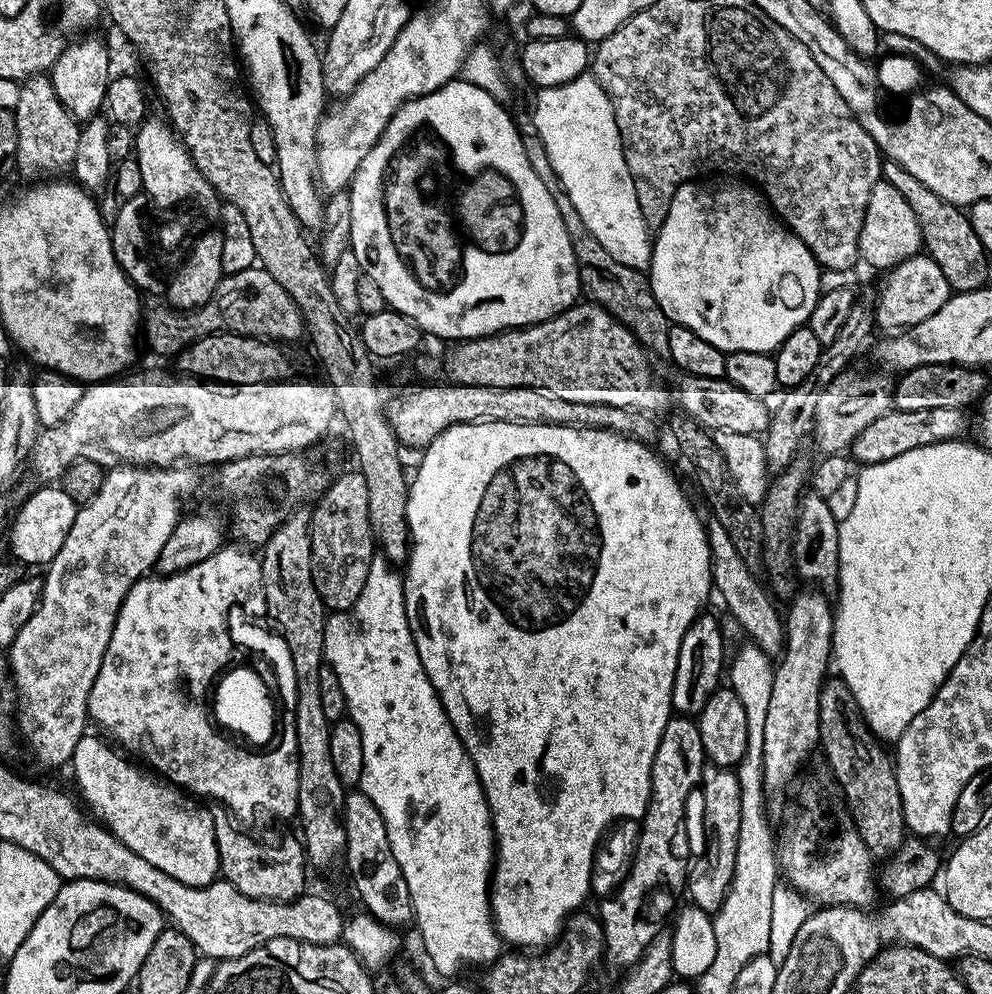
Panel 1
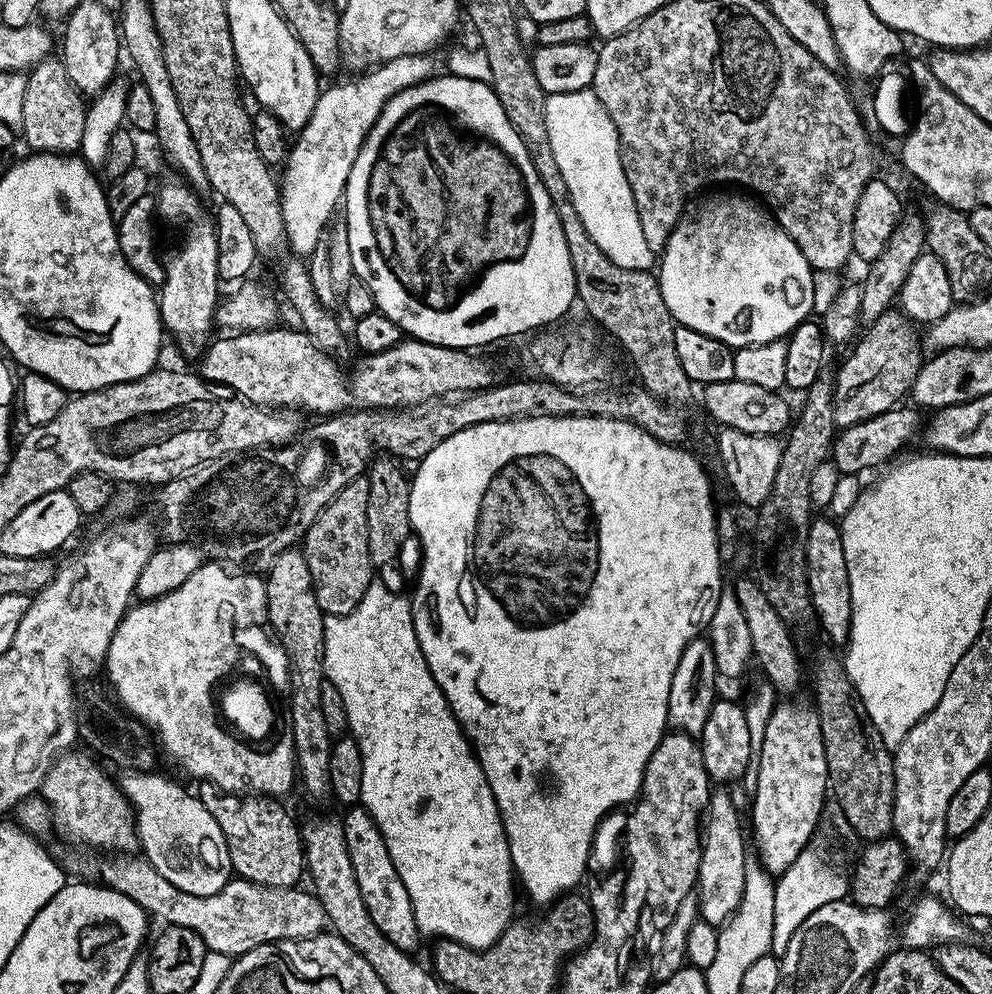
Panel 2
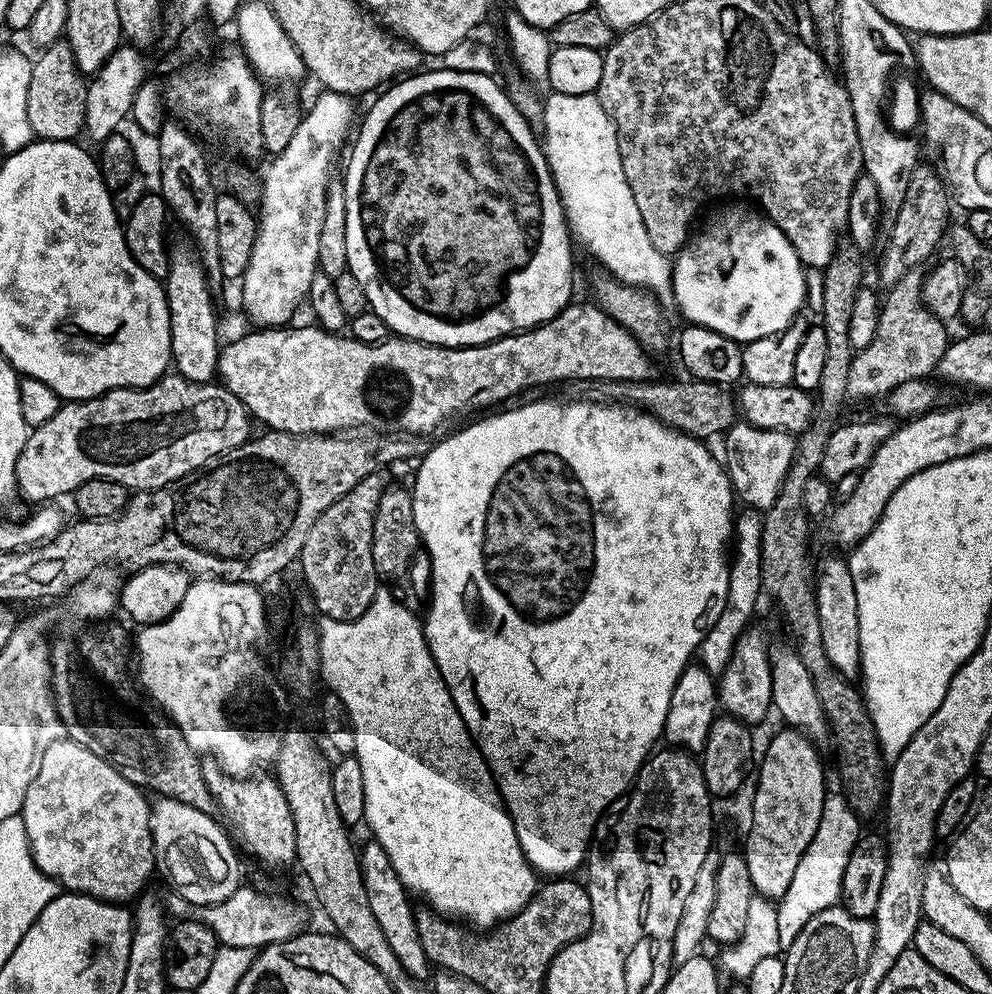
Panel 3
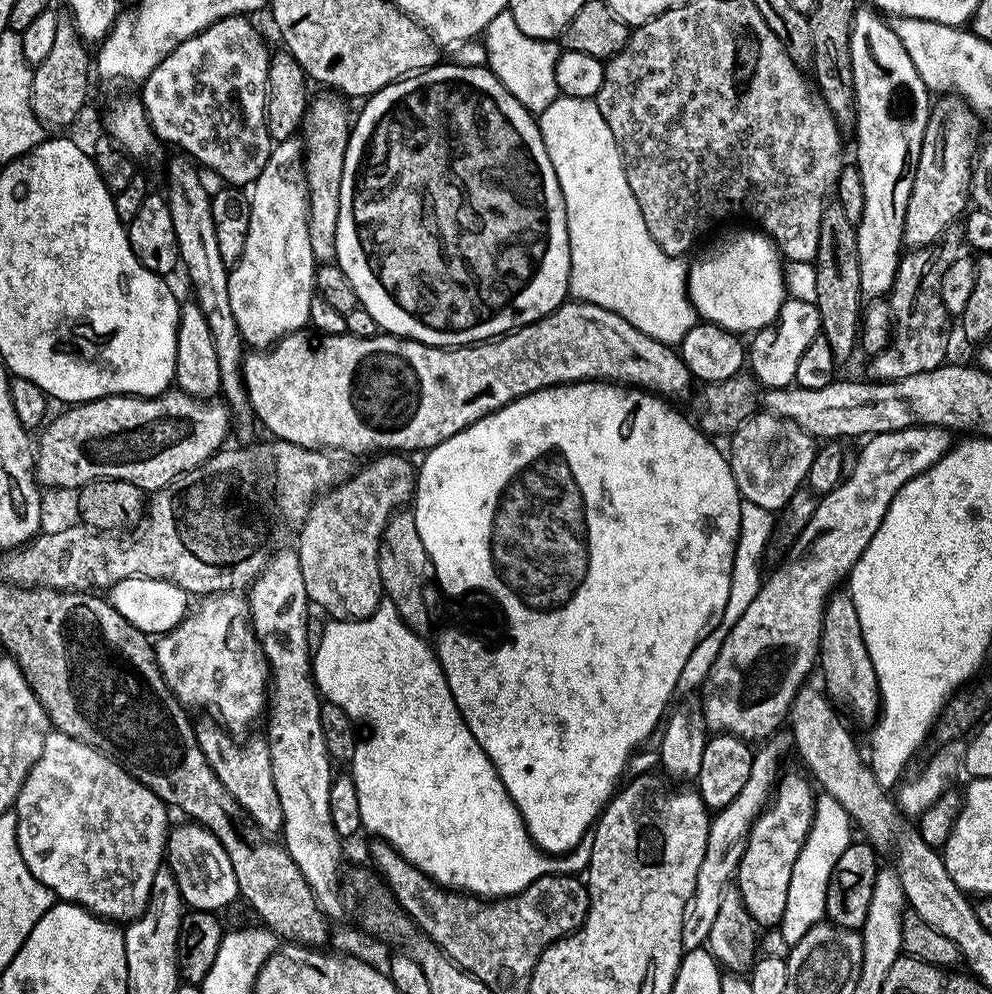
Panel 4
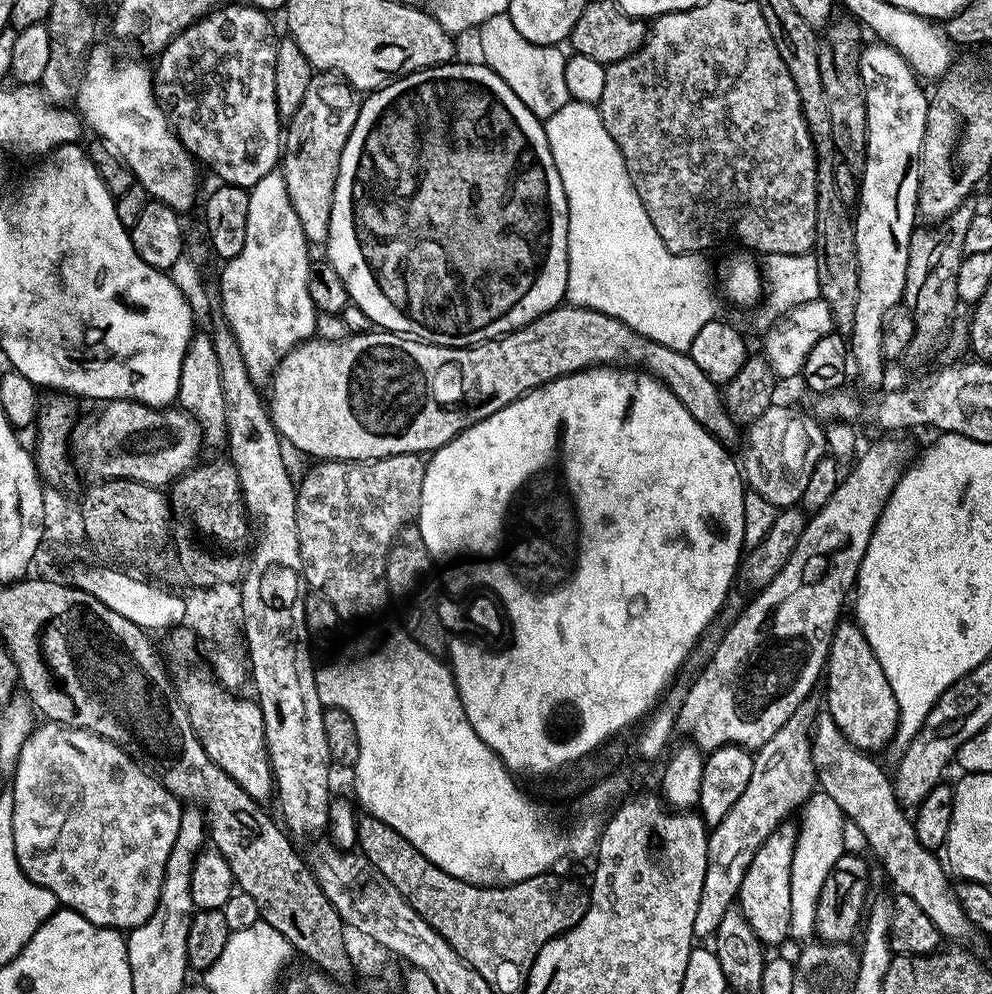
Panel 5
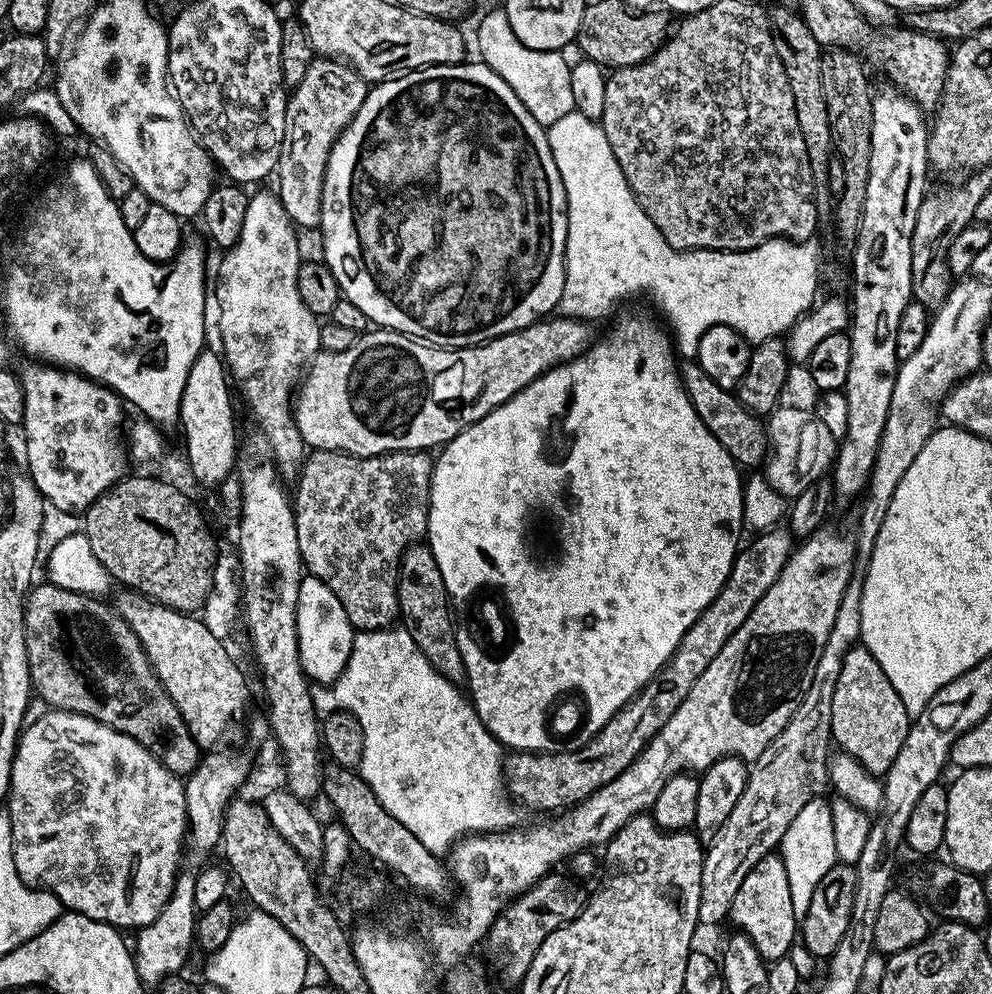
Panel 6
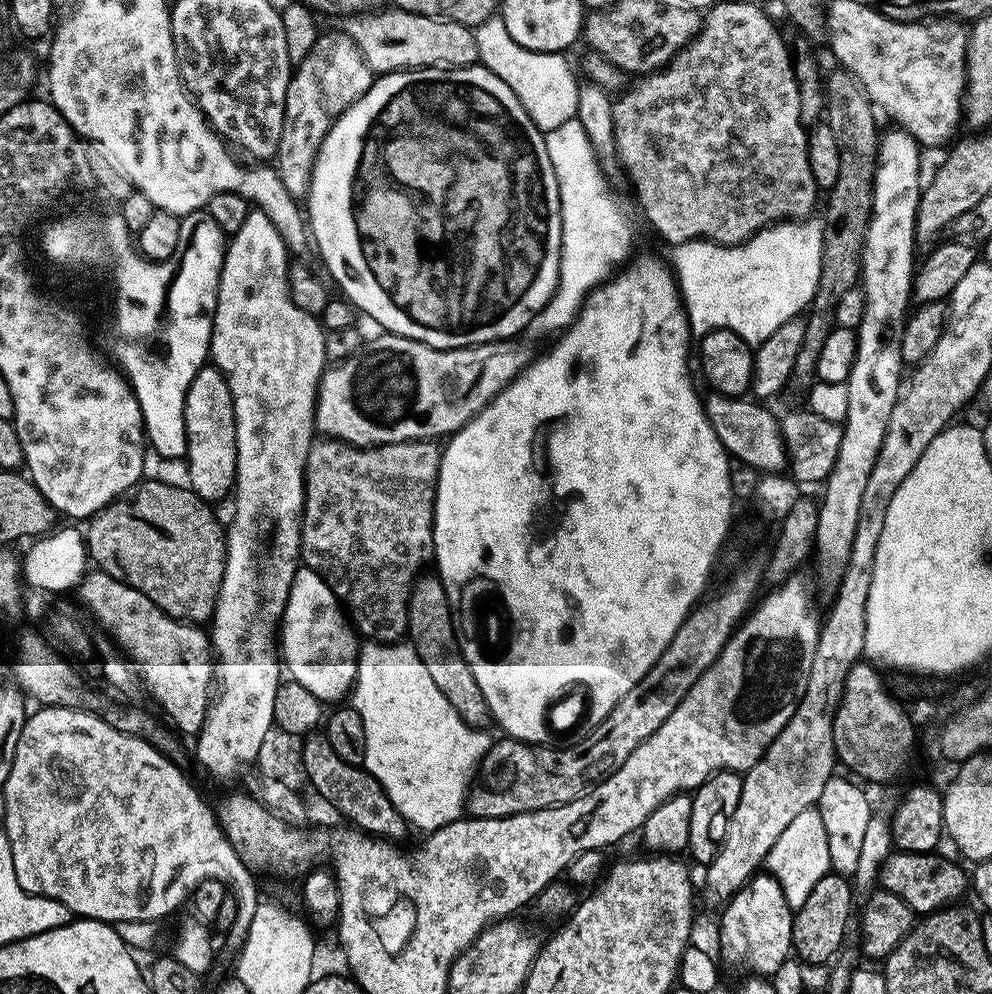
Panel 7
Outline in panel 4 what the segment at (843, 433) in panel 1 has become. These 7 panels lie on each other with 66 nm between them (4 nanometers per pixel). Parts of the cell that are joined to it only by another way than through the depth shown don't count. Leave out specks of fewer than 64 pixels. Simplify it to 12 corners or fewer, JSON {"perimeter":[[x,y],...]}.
{"perimeter":[[955,222],[901,259],[892,339],[873,381],[910,378],[949,359],[940,283],[962,255]]}

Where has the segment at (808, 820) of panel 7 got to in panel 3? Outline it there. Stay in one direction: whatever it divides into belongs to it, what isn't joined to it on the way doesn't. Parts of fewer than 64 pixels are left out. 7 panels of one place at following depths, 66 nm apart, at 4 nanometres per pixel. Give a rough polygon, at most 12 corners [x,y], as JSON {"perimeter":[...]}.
{"perimeter":[[843,795],[825,797],[818,832],[777,903],[788,950],[839,901],[862,835]]}

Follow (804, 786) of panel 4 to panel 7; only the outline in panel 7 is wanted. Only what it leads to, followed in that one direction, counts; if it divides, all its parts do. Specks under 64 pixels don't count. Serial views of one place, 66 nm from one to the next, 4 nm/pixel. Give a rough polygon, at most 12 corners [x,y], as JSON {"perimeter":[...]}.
{"perimeter":[[757,874],[723,905],[721,961],[770,978],[792,955],[783,886]]}

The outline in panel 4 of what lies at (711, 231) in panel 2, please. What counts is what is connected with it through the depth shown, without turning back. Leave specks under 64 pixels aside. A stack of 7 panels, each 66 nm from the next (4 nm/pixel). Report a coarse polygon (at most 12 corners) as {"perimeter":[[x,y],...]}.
{"perimeter":[[730,233],[688,270],[707,323],[769,327],[786,268],[769,236]]}

